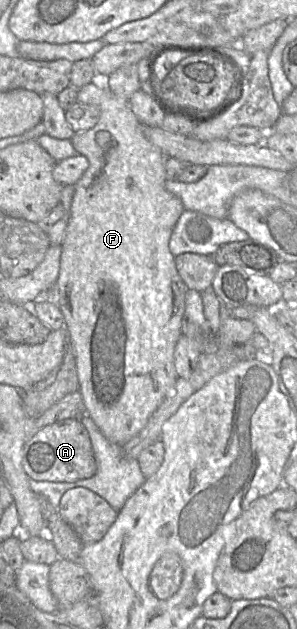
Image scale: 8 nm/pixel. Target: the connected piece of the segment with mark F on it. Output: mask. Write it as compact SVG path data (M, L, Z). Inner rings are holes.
M98 77L93 82L77 90L78 103L96 105L101 109L98 123L90 130L77 132L71 142L79 155L85 156L89 167L75 183L74 195L69 214L69 222L62 242L59 276L55 283L55 303L59 306L64 319L64 329L68 336L68 345L75 358L79 390L84 403L84 414L88 415L110 441L124 446L147 424L150 416L162 401L172 392L178 375L174 365L174 351L182 335L181 325L185 311L185 295L189 289L182 281L175 265L175 256L169 250L169 240L180 215L185 210L181 200L170 193L166 187L166 157L144 135L143 125L133 113L129 101L116 97L108 89L108 78Z

